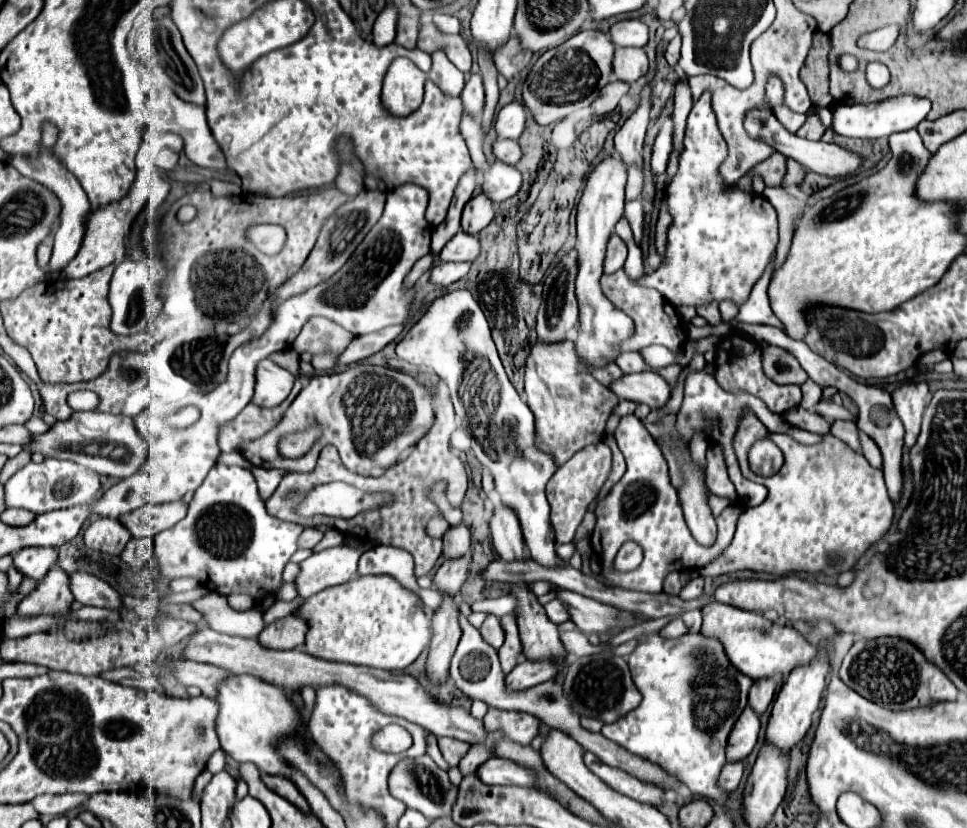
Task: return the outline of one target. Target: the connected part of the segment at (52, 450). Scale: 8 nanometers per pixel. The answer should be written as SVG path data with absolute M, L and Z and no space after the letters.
M75 413L69 421L55 423L45 435L37 435L31 447L23 447L31 453L43 453L45 457L59 457L81 463L99 475L125 479L135 475L147 461L147 443L139 435L131 417L111 415L111 413Z

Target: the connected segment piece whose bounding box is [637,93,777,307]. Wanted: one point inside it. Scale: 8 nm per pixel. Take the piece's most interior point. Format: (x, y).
(721, 240)

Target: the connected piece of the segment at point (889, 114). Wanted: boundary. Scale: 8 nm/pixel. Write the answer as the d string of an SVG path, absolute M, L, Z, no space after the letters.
M903 95L903 97L889 97L877 103L867 103L867 105L833 105L833 123L831 129L837 135L845 137L859 137L859 139L879 139L879 137L889 137L899 131L909 131L917 127L919 121L927 117L931 109L931 101L913 97L913 95Z

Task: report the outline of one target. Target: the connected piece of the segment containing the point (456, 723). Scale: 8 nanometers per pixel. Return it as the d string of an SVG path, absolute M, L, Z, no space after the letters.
M209 627L201 629L195 633L185 647L185 657L191 661L199 663L211 663L217 667L223 667L231 671L233 675L253 675L259 677L271 685L283 687L287 693L299 693L303 687L313 687L319 691L321 687L327 685L341 685L365 699L371 699L375 707L385 713L385 715L395 715L403 717L411 723L421 725L425 731L431 731L437 737L453 737L459 741L465 741L469 745L475 745L485 739L483 723L473 719L469 711L457 705L439 705L435 703L429 693L423 691L423 687L413 679L411 675L405 673L391 673L383 669L371 669L371 667L359 667L359 665L349 665L349 663L333 663L325 659L317 659L307 655L301 649L291 649L291 651L273 651L265 649L259 645L257 639L245 639L245 637L231 637L217 633Z

